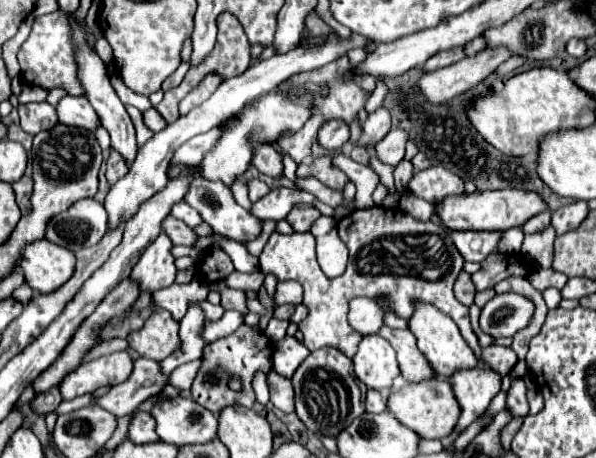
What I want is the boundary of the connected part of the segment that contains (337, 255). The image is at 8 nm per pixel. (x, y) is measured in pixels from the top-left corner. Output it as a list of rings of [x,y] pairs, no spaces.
[[[319,217],[311,233],[317,241],[317,261],[327,277],[339,277],[347,267],[347,247],[337,235],[337,221],[331,217]]]

